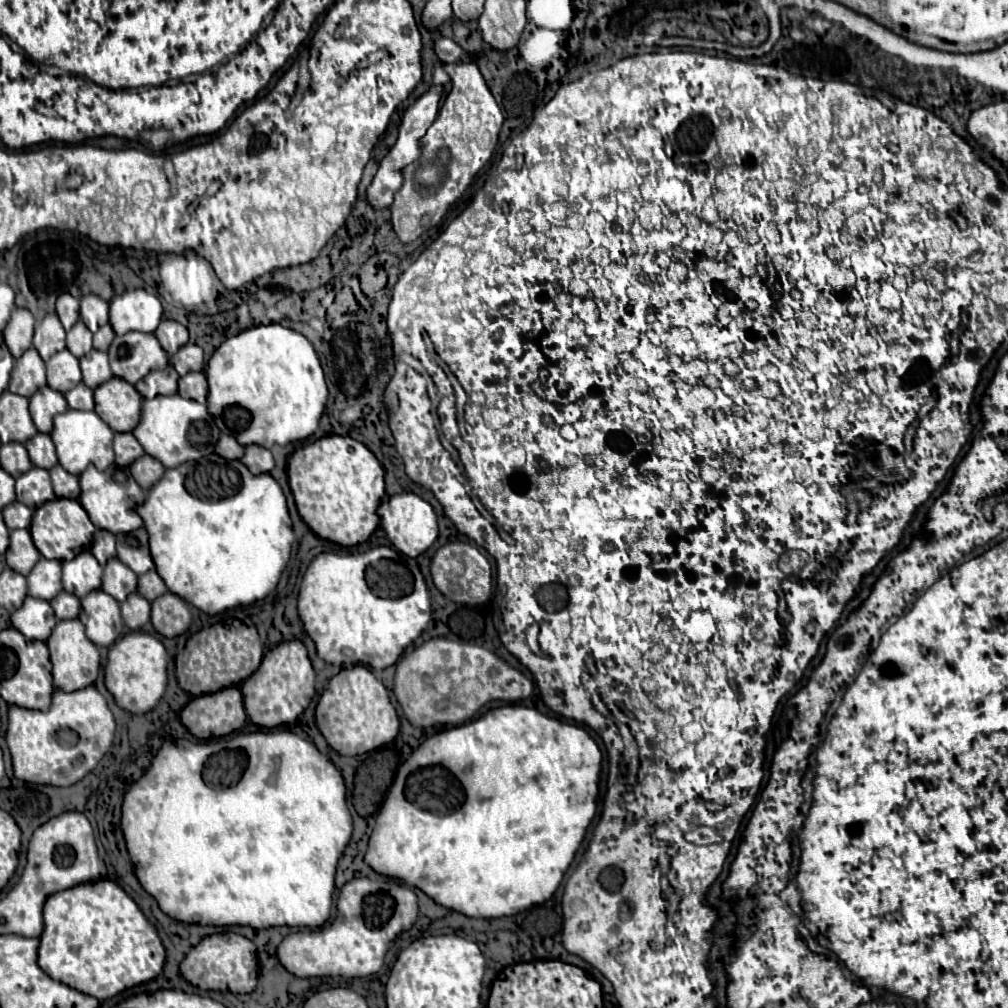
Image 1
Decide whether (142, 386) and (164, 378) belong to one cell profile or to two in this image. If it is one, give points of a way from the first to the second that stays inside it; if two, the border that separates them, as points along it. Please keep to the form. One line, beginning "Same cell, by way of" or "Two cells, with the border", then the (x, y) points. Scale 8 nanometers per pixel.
Same cell, by way of (149, 390), (151, 378)

